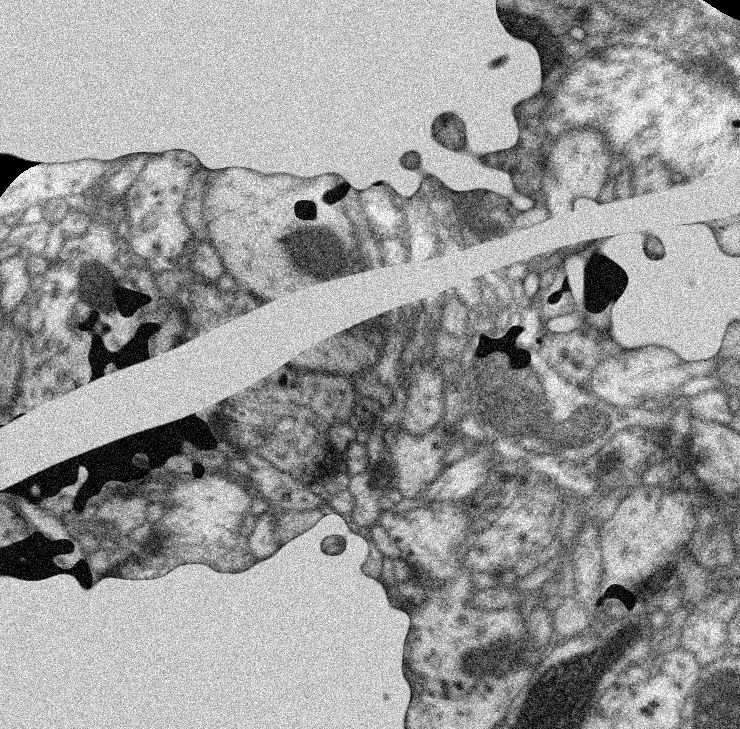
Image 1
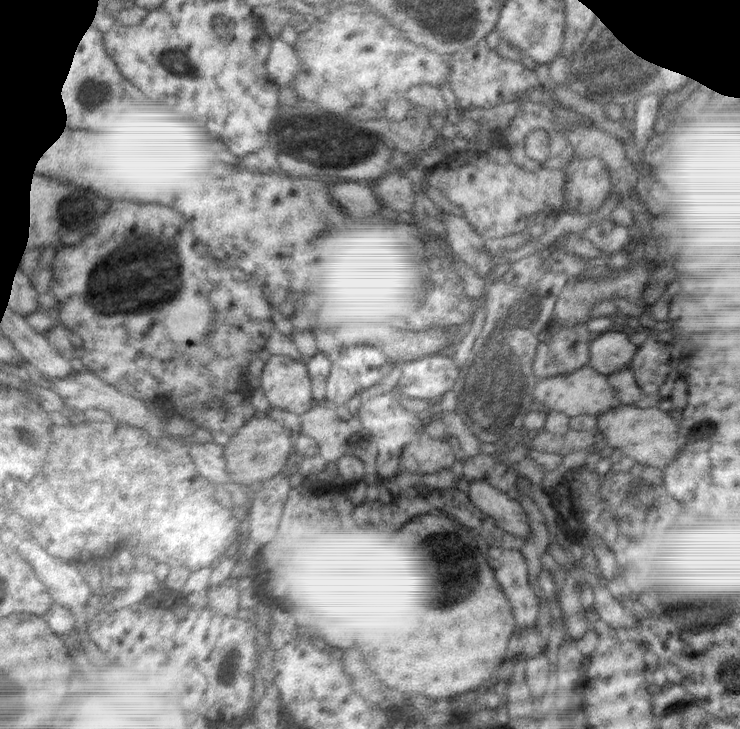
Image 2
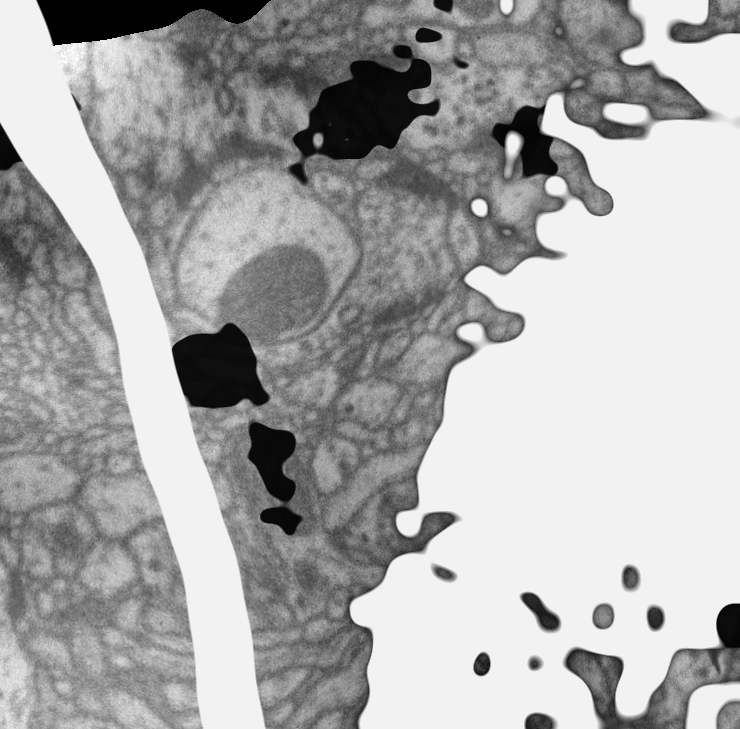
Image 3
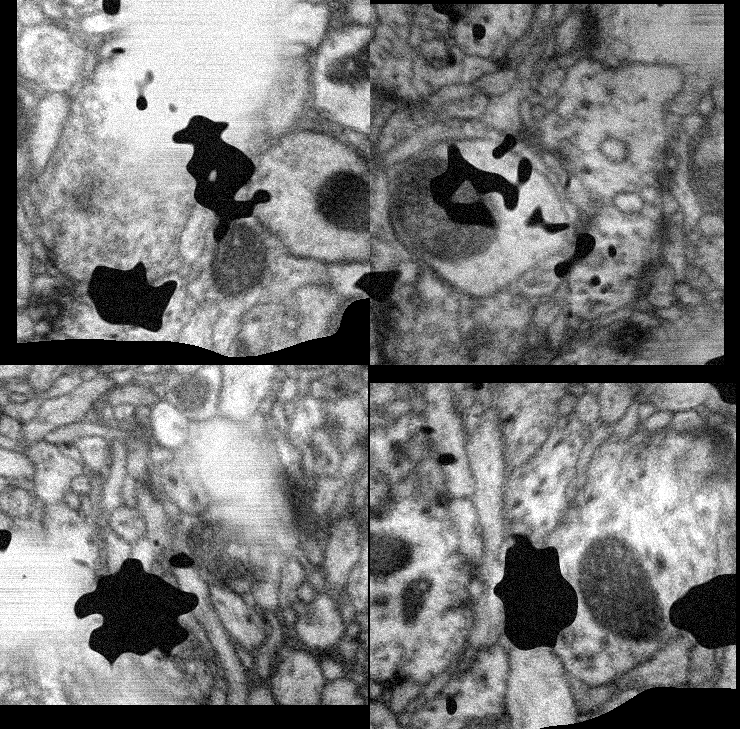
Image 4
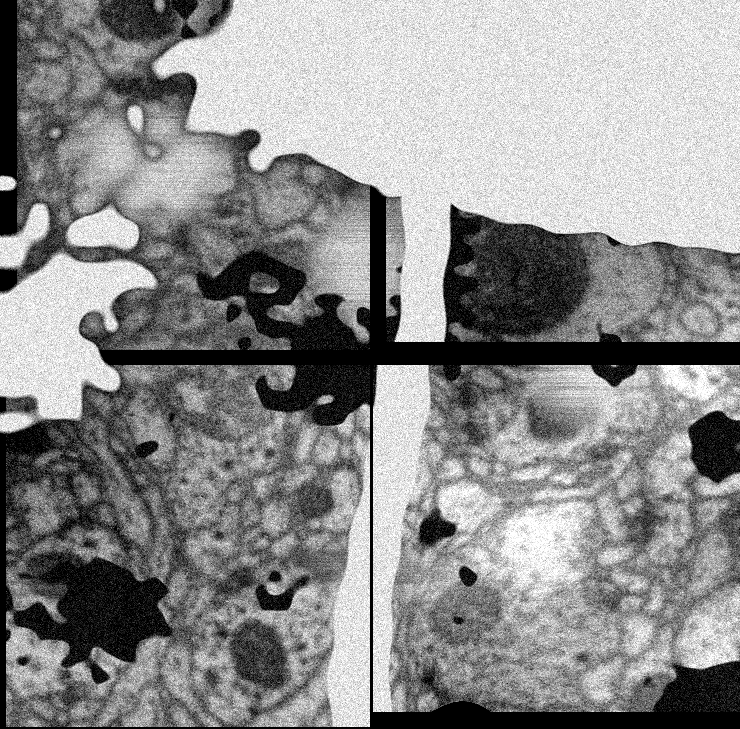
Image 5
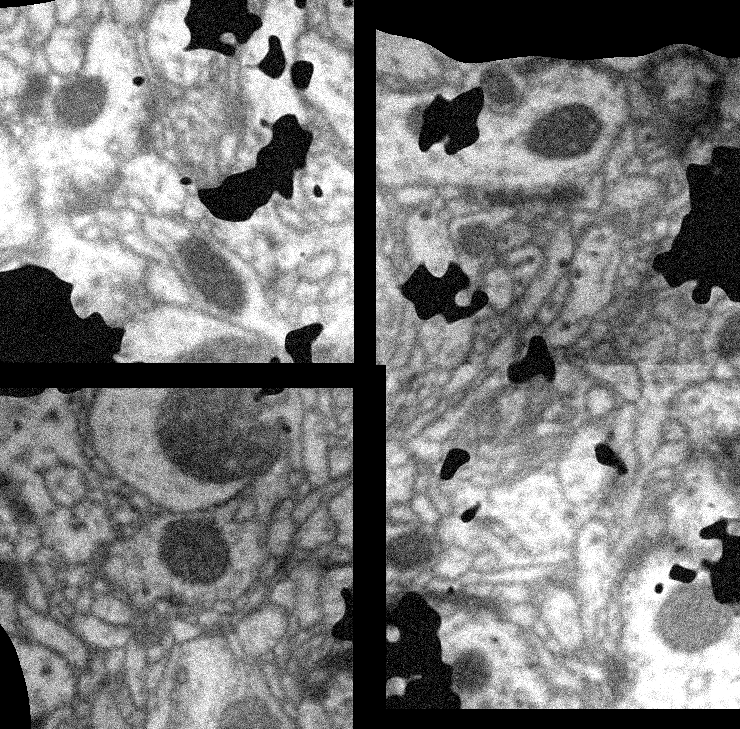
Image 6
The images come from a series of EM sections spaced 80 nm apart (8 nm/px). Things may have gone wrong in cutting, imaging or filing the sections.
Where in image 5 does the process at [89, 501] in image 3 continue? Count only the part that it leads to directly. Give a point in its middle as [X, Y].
[284, 199]

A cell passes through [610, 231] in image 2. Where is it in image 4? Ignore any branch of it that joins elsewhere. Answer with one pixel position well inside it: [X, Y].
[94, 451]

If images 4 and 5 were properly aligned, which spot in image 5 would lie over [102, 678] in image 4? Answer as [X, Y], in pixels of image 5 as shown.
[152, 435]

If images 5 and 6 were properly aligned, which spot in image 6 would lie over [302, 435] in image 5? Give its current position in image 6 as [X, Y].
[424, 493]

